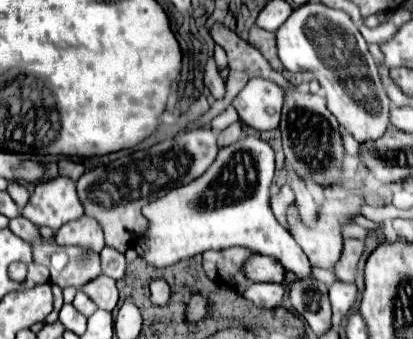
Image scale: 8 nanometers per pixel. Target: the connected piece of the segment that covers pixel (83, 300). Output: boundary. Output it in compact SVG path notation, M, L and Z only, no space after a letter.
M78 291L78 293L76 293L76 297L74 297L72 305L74 305L82 315L86 315L86 317L90 317L90 315L96 311L94 301L92 301L88 295L84 295L82 291Z

